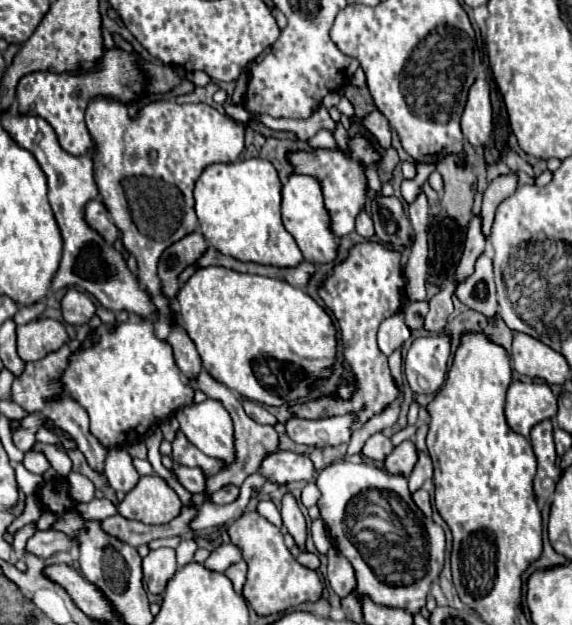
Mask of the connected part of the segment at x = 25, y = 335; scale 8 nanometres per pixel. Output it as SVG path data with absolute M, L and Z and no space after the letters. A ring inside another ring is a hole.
M37 318L25 326L19 326L17 352L25 362L31 362L45 358L47 354L59 350L67 342L67 330L59 320Z

